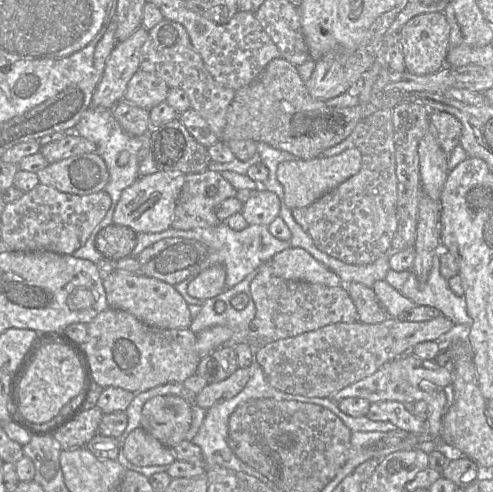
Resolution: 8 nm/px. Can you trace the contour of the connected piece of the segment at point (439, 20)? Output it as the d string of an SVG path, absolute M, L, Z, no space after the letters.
M444 12L413 17L401 29L399 39L408 72L433 74L446 65L450 50L450 25Z

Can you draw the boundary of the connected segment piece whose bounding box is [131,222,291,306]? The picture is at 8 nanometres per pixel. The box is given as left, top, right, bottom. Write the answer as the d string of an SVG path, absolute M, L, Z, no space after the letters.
M220 222L218 225L208 228L177 230L170 227L167 230L158 233L138 233L138 241L131 256L137 257L145 248L159 240L178 237L197 240L203 243L207 248L206 259L188 278L174 286L189 305L193 304L199 306L202 306L205 300L191 297L187 293L187 286L201 271L215 264L222 265L226 270L226 288L232 288L253 270L259 268L265 262L270 261L275 254L291 247L290 241L283 241L274 237L269 232L267 226L248 225L243 230L235 231L231 229L226 222Z

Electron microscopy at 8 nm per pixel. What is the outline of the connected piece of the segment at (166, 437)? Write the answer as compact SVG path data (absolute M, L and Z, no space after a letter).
M175 395L155 396L145 402L141 412L141 427L170 448L185 440L191 421L190 404Z

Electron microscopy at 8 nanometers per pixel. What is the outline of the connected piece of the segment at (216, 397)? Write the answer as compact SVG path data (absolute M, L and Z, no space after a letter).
M250 367L238 368L225 380L207 384L195 396L195 403L199 407L208 410L214 405L236 396L246 386L250 377Z

